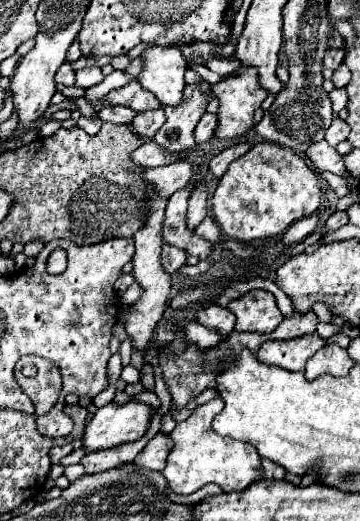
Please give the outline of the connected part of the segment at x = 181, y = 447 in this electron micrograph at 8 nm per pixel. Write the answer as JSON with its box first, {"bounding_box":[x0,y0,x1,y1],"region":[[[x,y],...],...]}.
{"bounding_box":[161,397,261,495],"region":[[[215,397],[213,401],[193,409],[193,413],[175,425],[175,429],[169,433],[173,447],[167,455],[167,465],[161,471],[167,479],[167,485],[177,495],[191,495],[197,489],[201,489],[207,483],[217,483],[223,487],[225,493],[231,491],[243,491],[253,481],[259,479],[259,465],[261,457],[253,445],[247,445],[243,441],[233,441],[229,437],[221,437],[211,429],[213,417],[221,411],[223,399]]]}

